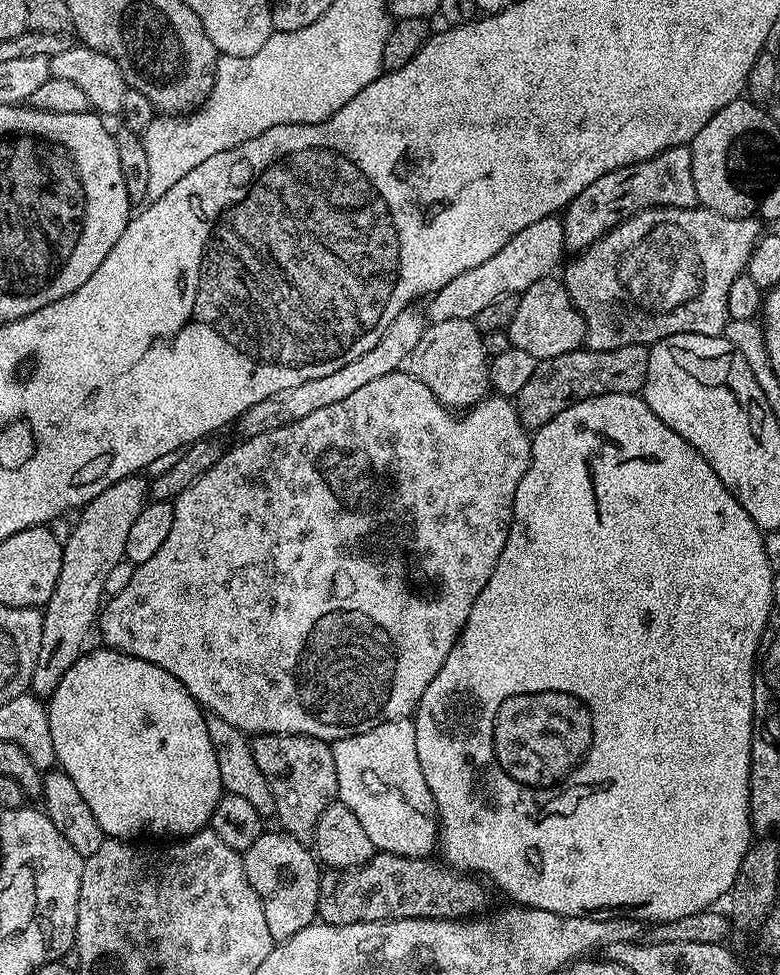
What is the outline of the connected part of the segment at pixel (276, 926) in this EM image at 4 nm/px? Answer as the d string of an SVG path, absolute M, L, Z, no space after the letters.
M283 830L275 831L261 832L260 837L254 842L254 846L247 848L242 855L246 878L250 882L250 886L254 886L254 890L262 902L262 910L266 910L266 927L270 930L273 941L279 942L286 938L294 938L294 934L298 934L298 930L310 926L317 919L322 868L307 843L294 839Z

